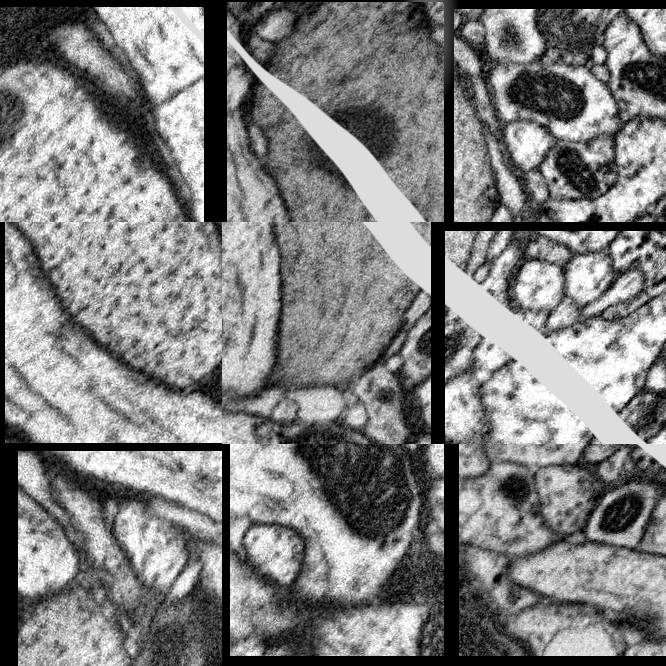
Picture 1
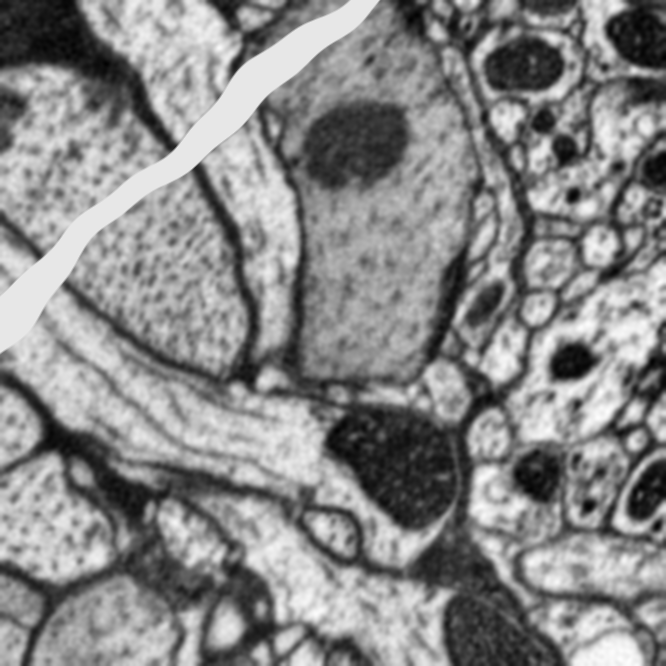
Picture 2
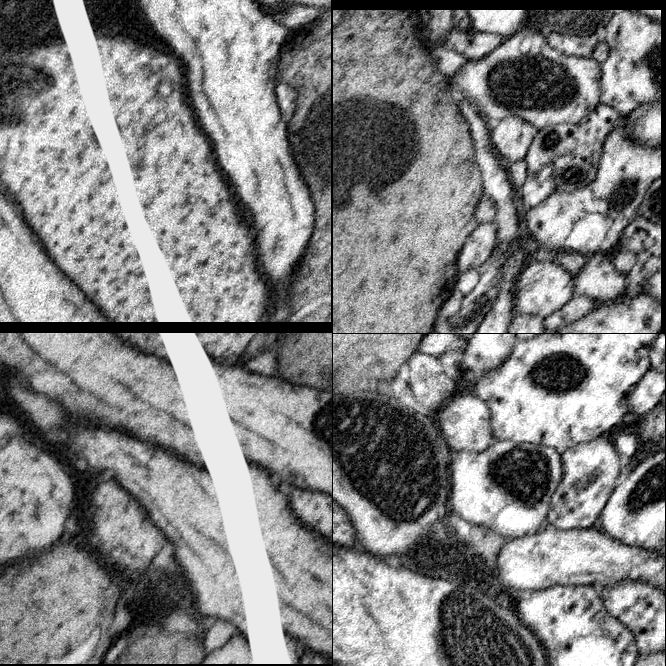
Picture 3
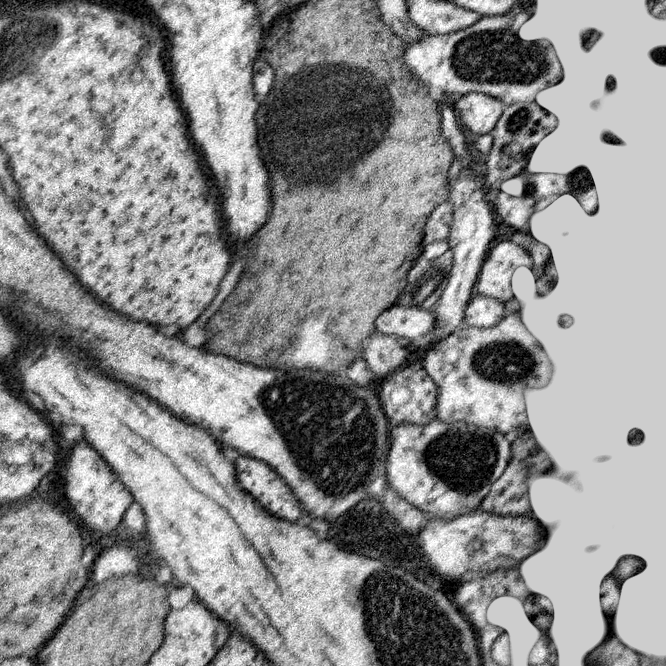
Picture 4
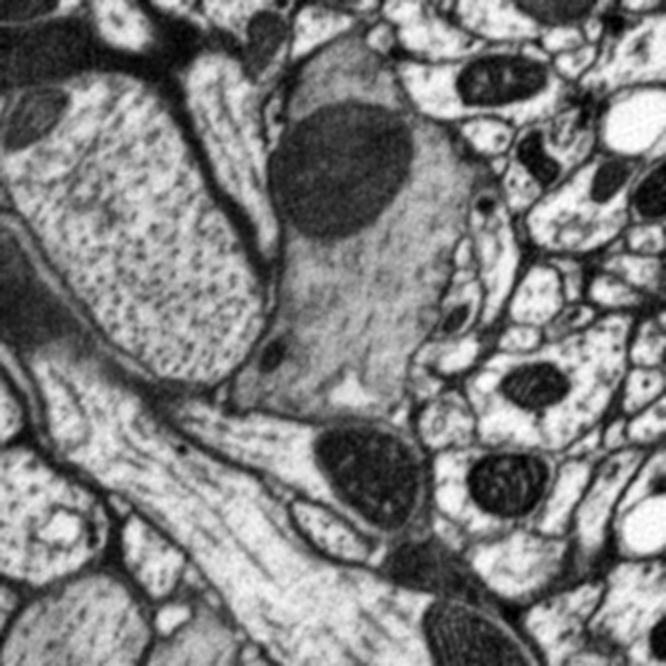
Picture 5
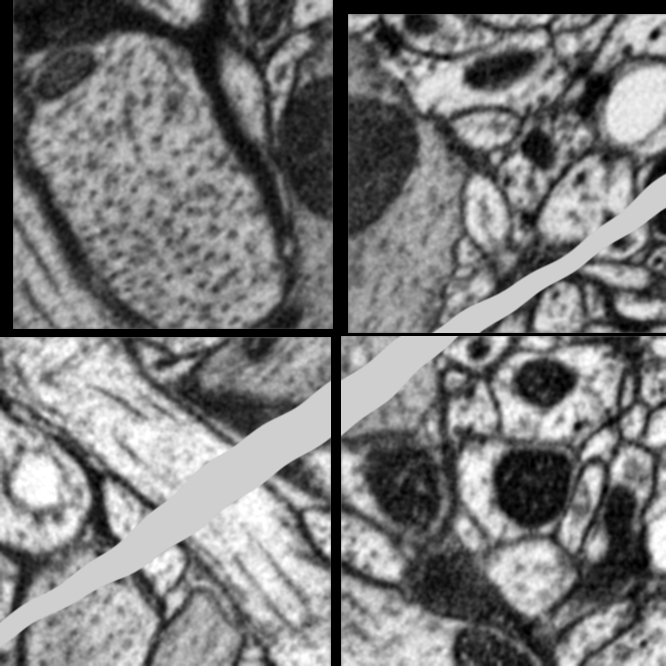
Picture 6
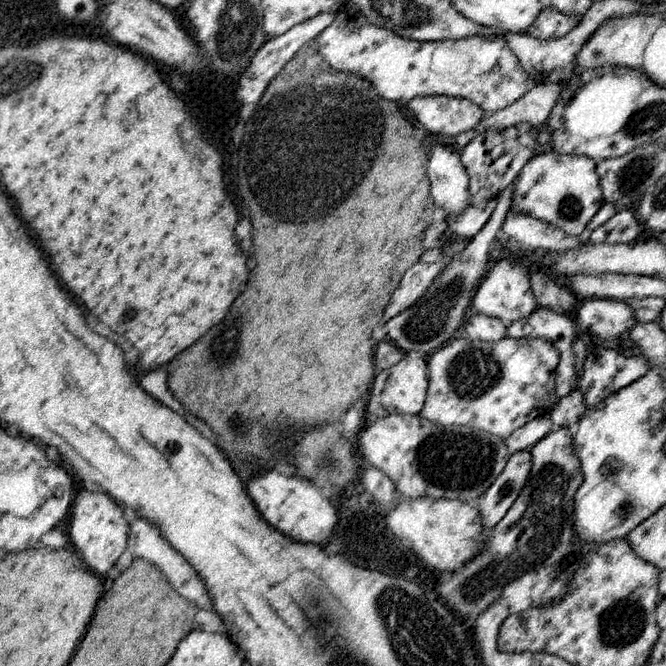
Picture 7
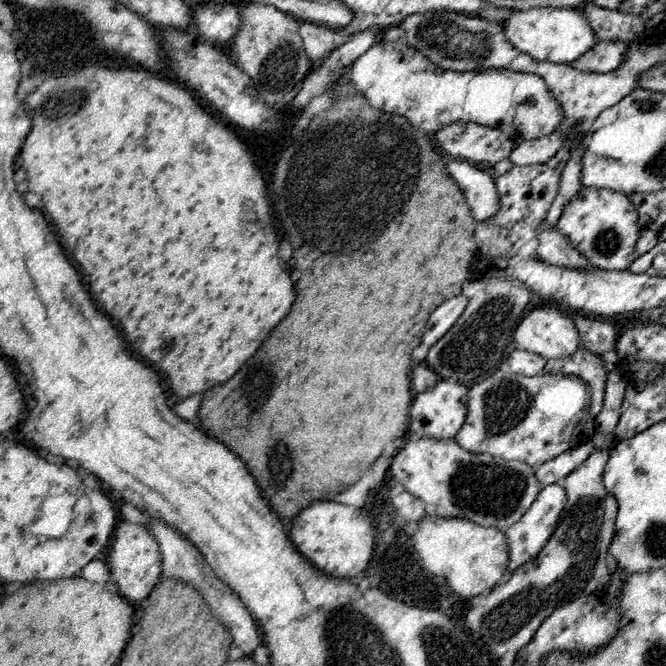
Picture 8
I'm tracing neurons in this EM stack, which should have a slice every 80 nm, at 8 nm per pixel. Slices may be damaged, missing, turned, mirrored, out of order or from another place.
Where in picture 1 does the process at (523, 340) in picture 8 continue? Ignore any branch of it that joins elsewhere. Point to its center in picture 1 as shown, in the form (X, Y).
(542, 287)

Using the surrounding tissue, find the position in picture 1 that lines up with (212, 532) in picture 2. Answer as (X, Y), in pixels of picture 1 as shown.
(167, 556)

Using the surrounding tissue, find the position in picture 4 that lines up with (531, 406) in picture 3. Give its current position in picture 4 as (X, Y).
(481, 391)

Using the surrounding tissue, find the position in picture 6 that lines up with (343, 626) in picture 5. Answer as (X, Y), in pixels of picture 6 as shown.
(364, 643)

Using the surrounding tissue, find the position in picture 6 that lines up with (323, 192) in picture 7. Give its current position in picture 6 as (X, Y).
(360, 210)

